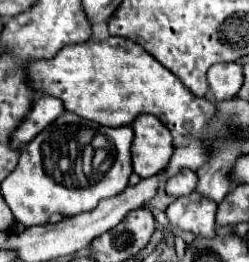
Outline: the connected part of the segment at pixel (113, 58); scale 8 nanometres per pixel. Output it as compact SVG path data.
M124 37L68 45L50 61L30 63L28 73L34 89L62 99L68 111L108 127L130 125L140 113L150 113L172 133L192 137L218 113L216 103L190 93L172 71L160 65L138 43Z

